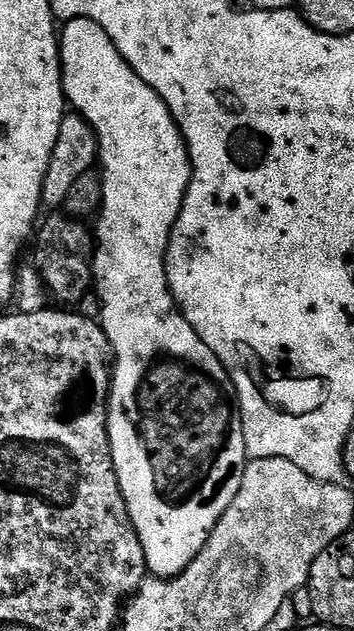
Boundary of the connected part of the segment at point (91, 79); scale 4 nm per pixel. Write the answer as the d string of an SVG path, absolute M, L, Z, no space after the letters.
M70 18L63 23L59 31L60 39L60 71L64 81L64 97L67 105L75 113L81 114L88 121L88 127L96 133L96 144L98 147L98 170L103 177L101 184L102 200L98 211L100 223L94 226L94 253L92 256L92 280L94 283L94 298L100 301L100 314L98 321L100 327L106 332L106 336L112 345L112 392L108 396L108 439L112 449L112 469L118 476L118 484L122 496L126 500L126 508L130 512L130 520L138 532L138 540L142 544L142 552L146 552L146 564L148 573L154 578L176 578L183 570L192 563L202 552L202 548L210 540L218 520L234 504L234 496L238 496L238 488L242 488L242 476L246 472L249 464L249 456L246 452L246 436L242 428L242 420L238 409L238 399L236 389L226 372L224 365L202 344L202 336L190 328L190 324L180 313L179 306L172 298L172 290L168 287L168 267L166 259L168 257L168 241L172 235L174 224L180 215L180 209L184 203L184 197L188 191L189 184L192 183L192 161L188 155L188 145L184 142L184 137L180 135L178 124L166 108L162 96L126 64L126 60L114 48L110 36L102 32L94 20L85 18Z

